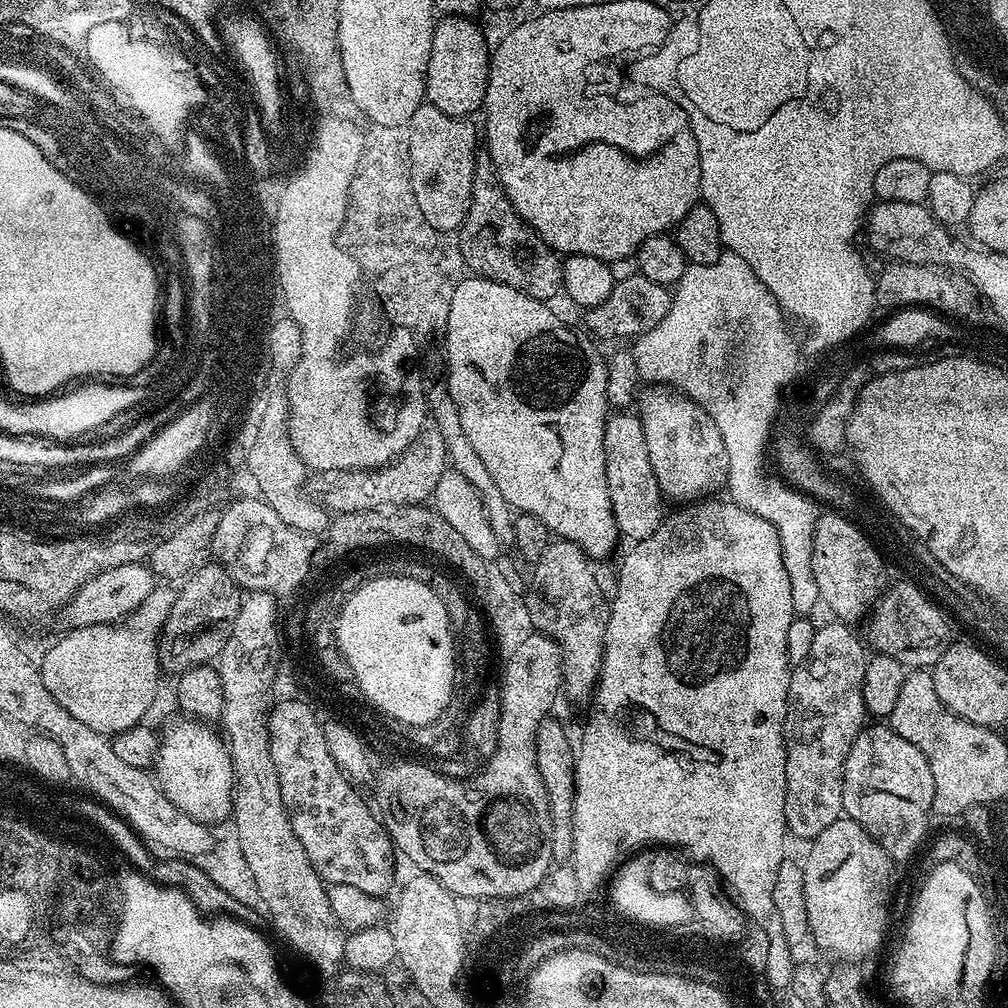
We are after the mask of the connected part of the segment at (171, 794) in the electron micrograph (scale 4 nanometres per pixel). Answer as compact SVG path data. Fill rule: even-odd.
M195 718L172 720L158 736L158 747L154 761L154 779L161 790L170 798L174 806L178 806L187 816L209 826L216 826L219 820L227 821L232 814L232 794L234 781L232 778L232 759L228 753L228 745L215 727L207 728L207 723Z

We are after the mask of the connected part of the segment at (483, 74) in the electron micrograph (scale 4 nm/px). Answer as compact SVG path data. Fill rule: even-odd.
M445 15L435 21L432 30L432 45L430 46L430 58L426 66L426 78L424 79L424 94L427 103L433 104L438 110L442 110L444 117L458 116L471 117L471 112L481 111L486 86L488 85L488 61L490 59L490 44L484 41L480 28L475 19L466 16Z

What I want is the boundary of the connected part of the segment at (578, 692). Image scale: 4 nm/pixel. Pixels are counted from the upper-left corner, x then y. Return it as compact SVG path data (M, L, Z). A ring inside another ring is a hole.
M556 544L548 549L547 557L540 565L540 582L543 587L554 591L553 602L546 607L550 613L545 617L547 628L543 635L551 637L560 648L562 661L562 692L572 700L591 701L596 691L596 679L600 677L600 667L604 657L604 631L608 625L610 607L606 596L600 593L600 584L596 581L596 572L592 569L593 561L588 559L577 545Z

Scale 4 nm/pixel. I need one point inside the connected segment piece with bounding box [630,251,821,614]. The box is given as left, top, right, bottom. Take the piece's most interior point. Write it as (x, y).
(720, 344)

